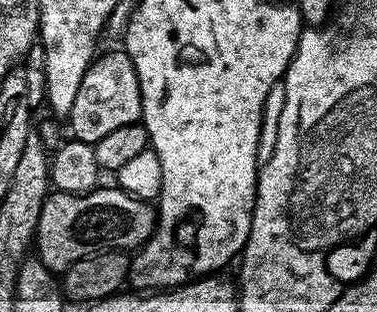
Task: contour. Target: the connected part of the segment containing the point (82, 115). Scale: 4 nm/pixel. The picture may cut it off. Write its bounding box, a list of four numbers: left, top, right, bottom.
[67,53,141,146]

